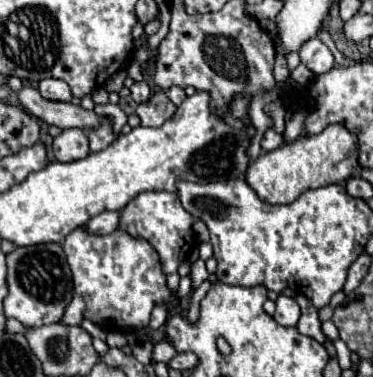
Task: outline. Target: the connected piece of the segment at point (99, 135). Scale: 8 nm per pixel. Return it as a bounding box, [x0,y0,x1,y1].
[87,121,115,153]

